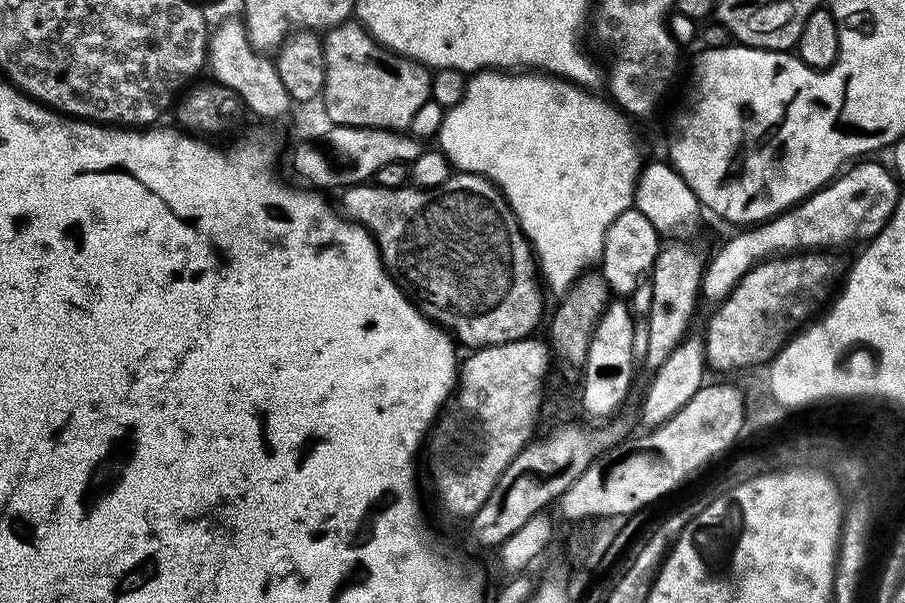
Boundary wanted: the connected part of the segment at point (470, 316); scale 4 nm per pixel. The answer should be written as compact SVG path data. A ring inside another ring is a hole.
M457 171L455 174L449 175L448 180L442 182L439 188L418 188L415 186L378 188L375 183L360 182L355 186L345 187L343 192L343 215L355 223L364 225L371 232L376 247L380 250L380 258L384 262L384 267L399 281L405 293L415 301L420 311L429 318L443 322L443 329L448 331L463 347L464 345L470 346L469 349L475 350L484 348L486 345L505 344L508 341L527 339L535 333L533 331L539 326L540 319L544 316L545 296L541 281L538 279L538 265L534 259L532 246L528 243L528 237L520 229L520 223L516 221L511 206L500 193L500 189L488 177L480 176L477 172Z

